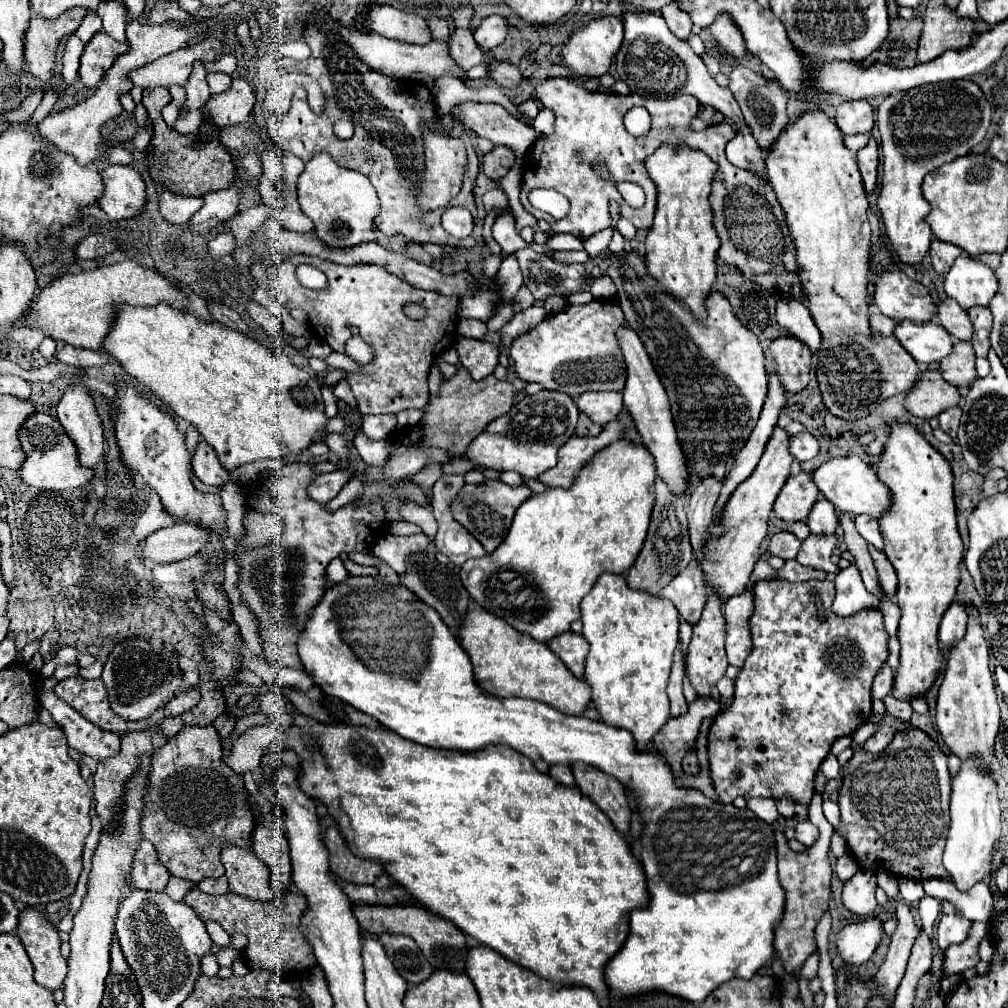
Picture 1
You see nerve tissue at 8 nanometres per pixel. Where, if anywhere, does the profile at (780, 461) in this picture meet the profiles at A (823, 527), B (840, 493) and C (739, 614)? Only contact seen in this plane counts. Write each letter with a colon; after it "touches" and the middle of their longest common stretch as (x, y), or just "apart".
A: apart
B: apart
C: touches (735, 594)

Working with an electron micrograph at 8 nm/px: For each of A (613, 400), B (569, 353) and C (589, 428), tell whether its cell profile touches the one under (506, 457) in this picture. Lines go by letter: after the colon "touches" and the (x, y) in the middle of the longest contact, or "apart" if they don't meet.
A: touches (577, 406)
B: touches (560, 391)
C: touches (576, 423)

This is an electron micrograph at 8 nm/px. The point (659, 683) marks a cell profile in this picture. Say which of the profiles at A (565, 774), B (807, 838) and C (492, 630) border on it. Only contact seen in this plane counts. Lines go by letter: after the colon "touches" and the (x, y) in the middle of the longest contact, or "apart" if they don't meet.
A: apart
B: apart
C: touches (591, 690)

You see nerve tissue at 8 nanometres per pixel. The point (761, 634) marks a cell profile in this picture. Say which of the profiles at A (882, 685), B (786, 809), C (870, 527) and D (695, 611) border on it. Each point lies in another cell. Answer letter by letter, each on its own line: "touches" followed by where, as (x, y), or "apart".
A: touches (873, 679)
B: touches (786, 796)
C: apart
D: apart

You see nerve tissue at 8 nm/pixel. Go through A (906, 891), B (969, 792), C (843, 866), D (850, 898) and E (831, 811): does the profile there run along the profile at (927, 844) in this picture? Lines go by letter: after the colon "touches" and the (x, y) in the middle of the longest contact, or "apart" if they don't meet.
A: touches (910, 877)
B: touches (947, 829)
C: touches (854, 858)
D: touches (867, 868)
E: touches (840, 815)

